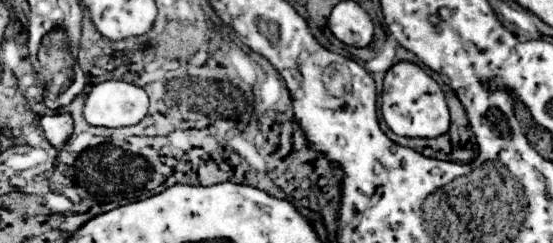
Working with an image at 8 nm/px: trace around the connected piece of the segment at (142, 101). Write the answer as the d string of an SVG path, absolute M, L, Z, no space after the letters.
M107 80L97 86L87 96L83 116L91 126L133 126L147 116L149 96L141 86Z

